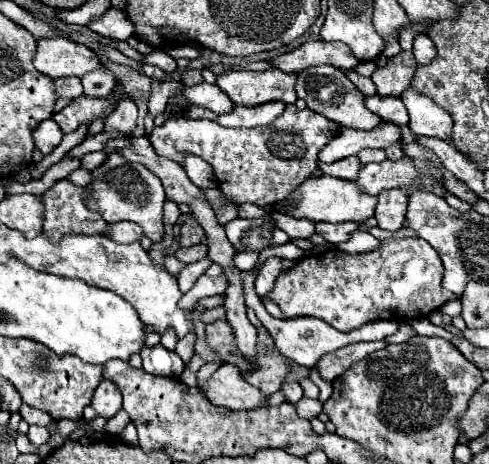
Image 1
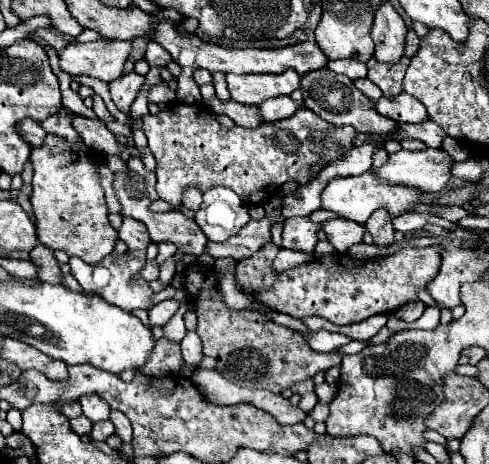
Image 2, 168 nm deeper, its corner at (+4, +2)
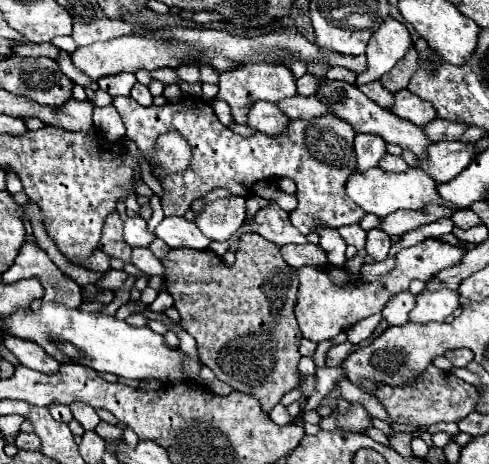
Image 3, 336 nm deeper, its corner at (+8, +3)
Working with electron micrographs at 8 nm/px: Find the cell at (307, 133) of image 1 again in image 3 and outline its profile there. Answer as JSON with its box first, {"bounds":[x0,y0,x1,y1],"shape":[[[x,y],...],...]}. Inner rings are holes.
{"bounds":[114,96,366,236],"shape":[[[130,96],[114,98],[114,106],[126,126],[126,138],[134,140],[146,158],[156,156],[156,138],[166,132],[180,132],[192,146],[192,162],[184,172],[154,172],[156,180],[164,188],[162,208],[166,216],[182,216],[190,202],[202,198],[214,188],[224,188],[236,196],[244,197],[244,188],[251,190],[256,182],[290,178],[298,186],[298,208],[290,214],[292,226],[308,236],[316,228],[358,224],[366,214],[344,196],[344,180],[356,172],[354,136],[350,124],[338,120],[332,114],[324,114],[312,120],[292,120],[288,128],[278,136],[266,136],[256,132],[254,136],[238,136],[226,128],[214,114],[212,106],[202,98],[184,98],[180,102],[166,102],[164,106],[140,106]]]}

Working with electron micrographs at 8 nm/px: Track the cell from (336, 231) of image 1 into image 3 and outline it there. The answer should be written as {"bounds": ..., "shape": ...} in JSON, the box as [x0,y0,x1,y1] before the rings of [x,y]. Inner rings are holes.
{"bounds":[336,224,366,250],"shape":[[[352,224],[352,226],[340,226],[340,228],[336,228],[336,230],[338,230],[338,234],[342,236],[342,240],[344,240],[346,244],[356,246],[358,250],[362,250],[362,248],[364,248],[366,232],[364,232],[358,224]]]}

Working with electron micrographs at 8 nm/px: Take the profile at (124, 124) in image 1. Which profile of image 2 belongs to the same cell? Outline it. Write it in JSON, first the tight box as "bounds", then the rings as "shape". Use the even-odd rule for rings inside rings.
{"bounds":[110,71,144,113],"shape":[[[134,71],[110,83],[112,101],[116,103],[116,107],[118,107],[120,111],[126,113],[126,111],[130,109],[130,105],[132,105],[132,101],[136,99],[136,95],[138,95],[142,83],[144,83],[144,77],[138,75],[138,73],[134,73]]]}

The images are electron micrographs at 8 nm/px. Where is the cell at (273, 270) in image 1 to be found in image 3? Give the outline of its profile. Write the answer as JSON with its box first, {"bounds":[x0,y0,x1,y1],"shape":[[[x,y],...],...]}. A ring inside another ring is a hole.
{"bounds":[280,244,328,268],"shape":[[[286,244],[280,248],[282,258],[292,266],[292,268],[302,268],[302,266],[314,266],[314,268],[324,268],[328,264],[324,250],[314,244]]]}

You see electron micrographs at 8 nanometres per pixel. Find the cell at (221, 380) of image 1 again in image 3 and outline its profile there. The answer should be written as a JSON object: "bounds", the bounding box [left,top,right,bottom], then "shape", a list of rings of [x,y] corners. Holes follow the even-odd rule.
{"bounds":[270,404,296,426],"shape":[[[276,404],[276,406],[272,408],[270,418],[272,418],[276,424],[280,424],[280,426],[288,426],[288,424],[294,424],[294,422],[296,422],[296,418],[290,416],[288,410],[286,410],[286,406],[282,406],[282,404]]]}

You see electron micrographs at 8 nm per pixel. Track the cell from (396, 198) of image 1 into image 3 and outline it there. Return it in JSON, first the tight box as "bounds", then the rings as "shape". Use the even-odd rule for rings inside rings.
{"bounds":[366,228,390,260],"shape":[[[372,228],[368,230],[368,238],[366,238],[366,252],[374,258],[374,260],[386,260],[388,250],[390,250],[390,236],[386,232],[382,232],[380,228]]]}

